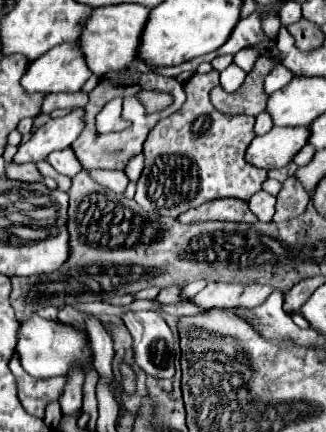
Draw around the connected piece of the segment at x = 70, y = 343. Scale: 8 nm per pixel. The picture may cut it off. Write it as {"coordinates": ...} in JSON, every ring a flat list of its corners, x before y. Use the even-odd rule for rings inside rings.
{"coordinates":[[32,314,28,322,22,324,16,350,20,354,22,368,38,380,64,376,66,370,70,370,72,362,79,362,83,367,92,361,92,351,89,340,86,340,84,332,80,332,68,324,58,324,52,320,44,320,38,314]]}

